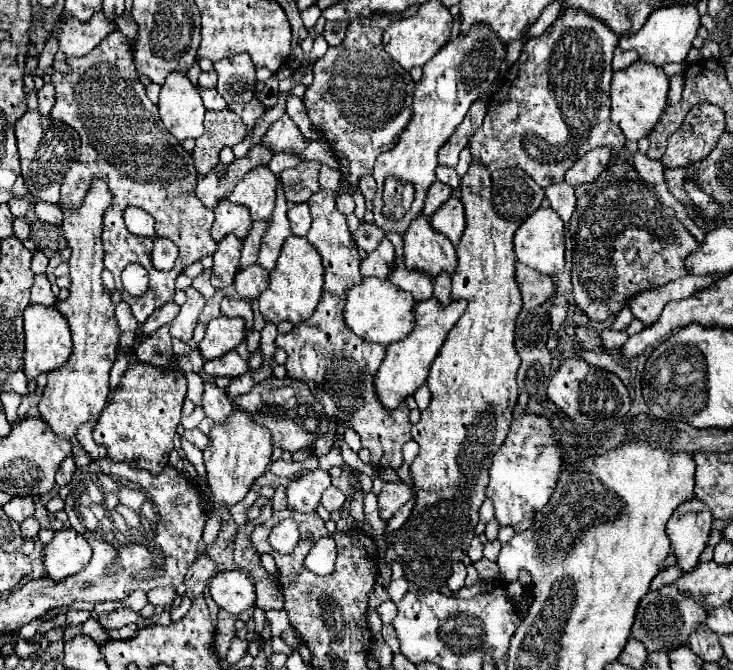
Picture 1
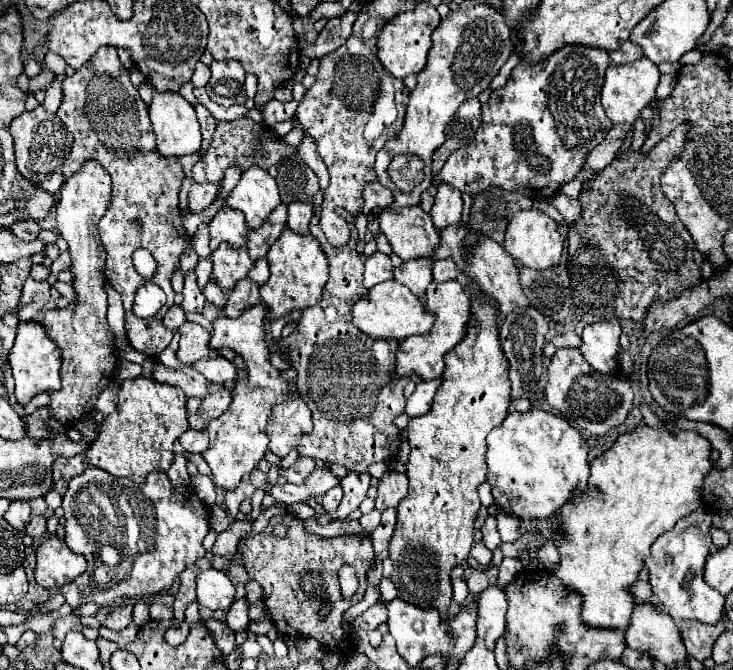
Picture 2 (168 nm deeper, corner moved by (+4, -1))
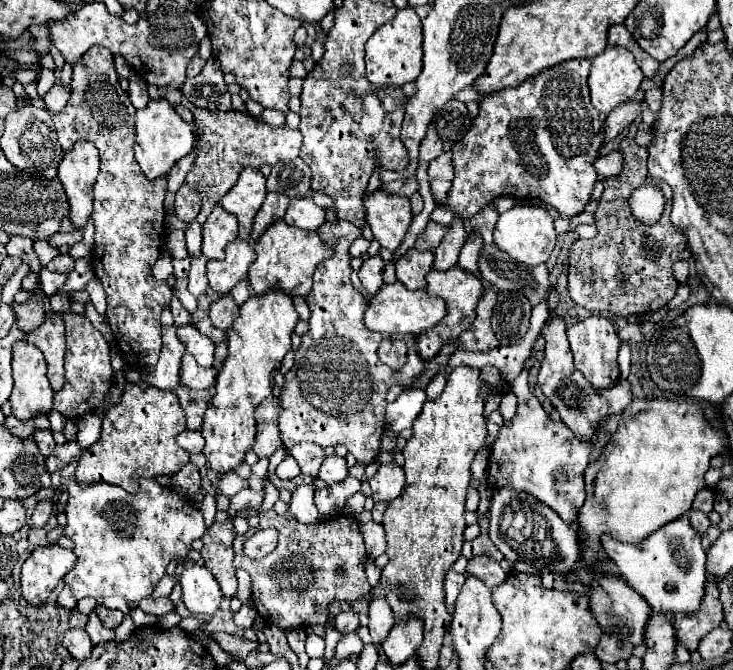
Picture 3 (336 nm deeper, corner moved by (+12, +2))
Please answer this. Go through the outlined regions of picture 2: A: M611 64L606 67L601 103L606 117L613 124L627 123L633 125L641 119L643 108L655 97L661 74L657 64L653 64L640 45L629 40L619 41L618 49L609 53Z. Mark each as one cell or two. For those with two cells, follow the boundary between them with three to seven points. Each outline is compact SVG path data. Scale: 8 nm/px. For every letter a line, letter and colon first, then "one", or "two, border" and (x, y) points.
A: two, border (643, 55), (627, 63), (611, 63)

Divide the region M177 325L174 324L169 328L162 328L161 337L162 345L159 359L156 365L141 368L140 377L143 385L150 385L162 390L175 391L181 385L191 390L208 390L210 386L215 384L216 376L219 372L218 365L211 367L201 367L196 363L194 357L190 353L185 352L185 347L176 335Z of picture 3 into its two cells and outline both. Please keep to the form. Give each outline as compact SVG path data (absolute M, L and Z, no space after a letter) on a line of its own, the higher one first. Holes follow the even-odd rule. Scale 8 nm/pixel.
M177 325L162 328L162 345L156 365L141 368L140 377L143 385L150 385L162 390L175 391L181 384L181 357L185 347L176 335Z
M188 352L181 357L181 384L188 389L208 390L215 384L218 372L218 365L201 367Z

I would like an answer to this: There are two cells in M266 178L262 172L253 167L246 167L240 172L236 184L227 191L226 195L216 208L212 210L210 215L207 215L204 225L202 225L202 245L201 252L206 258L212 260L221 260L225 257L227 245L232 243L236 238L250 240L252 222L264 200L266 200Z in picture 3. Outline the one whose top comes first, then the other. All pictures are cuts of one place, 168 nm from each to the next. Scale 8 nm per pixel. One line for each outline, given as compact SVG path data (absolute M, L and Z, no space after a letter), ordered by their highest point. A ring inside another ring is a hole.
M246 167L240 172L236 184L222 197L219 205L225 212L236 216L239 225L239 238L250 240L252 222L264 200L266 200L266 178L253 167Z
M216 205L210 215L207 215L201 229L201 252L206 258L221 260L225 257L227 245L239 238L239 225L236 216L225 212L221 205Z

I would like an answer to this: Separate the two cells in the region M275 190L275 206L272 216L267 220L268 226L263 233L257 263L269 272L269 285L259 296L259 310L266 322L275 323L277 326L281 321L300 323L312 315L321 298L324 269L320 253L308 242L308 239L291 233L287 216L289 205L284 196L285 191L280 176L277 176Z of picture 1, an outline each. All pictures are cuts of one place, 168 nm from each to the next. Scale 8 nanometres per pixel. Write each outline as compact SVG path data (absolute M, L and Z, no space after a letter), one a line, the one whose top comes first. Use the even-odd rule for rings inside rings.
M277 176L276 199L272 216L267 220L268 226L263 233L260 244L257 263L262 265L268 272L276 266L276 261L280 255L280 250L284 240L286 240L291 233L290 222L287 216L289 205L284 196L284 187L280 176Z
M290 235L280 250L276 266L269 272L269 285L260 293L260 313L266 322L291 321L292 324L308 319L320 301L324 283L324 269L320 253L308 242L306 237Z

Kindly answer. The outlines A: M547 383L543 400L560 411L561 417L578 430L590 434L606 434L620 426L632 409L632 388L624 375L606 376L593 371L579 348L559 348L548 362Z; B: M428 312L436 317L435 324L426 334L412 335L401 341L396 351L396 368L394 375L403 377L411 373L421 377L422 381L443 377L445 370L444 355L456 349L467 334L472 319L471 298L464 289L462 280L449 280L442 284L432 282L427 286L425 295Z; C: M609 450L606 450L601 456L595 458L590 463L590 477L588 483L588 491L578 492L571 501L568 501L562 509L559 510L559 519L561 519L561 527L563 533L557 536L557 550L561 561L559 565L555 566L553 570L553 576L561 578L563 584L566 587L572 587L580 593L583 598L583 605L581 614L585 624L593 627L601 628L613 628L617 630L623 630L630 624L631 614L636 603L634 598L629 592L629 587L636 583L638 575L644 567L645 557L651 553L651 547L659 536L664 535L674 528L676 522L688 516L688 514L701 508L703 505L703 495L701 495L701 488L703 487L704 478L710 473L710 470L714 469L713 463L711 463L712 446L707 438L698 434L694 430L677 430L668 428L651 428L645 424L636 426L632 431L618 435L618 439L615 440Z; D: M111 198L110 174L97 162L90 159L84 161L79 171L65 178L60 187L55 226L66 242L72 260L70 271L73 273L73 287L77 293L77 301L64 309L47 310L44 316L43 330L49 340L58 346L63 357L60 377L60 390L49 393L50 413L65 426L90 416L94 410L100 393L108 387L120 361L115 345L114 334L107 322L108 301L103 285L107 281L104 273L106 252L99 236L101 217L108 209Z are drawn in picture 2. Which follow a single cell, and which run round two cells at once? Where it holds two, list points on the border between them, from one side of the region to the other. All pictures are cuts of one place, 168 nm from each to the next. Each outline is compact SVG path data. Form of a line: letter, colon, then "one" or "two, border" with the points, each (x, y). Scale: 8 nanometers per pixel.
A: one
B: one
C: one
D: one

